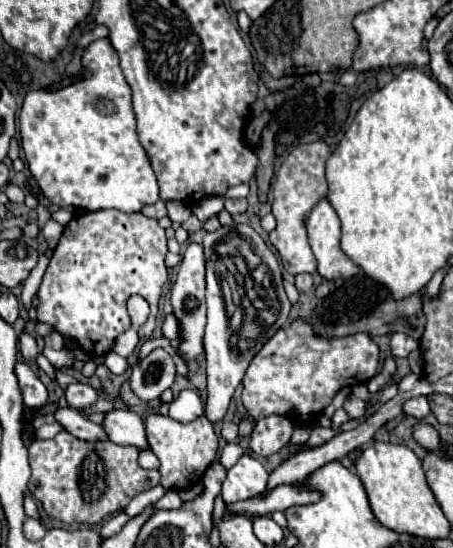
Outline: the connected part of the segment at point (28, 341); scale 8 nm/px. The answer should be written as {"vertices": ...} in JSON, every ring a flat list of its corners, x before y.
{"vertices":[[30,333,20,335,20,351,22,351,24,361,30,361,30,359,38,357,38,343]]}

